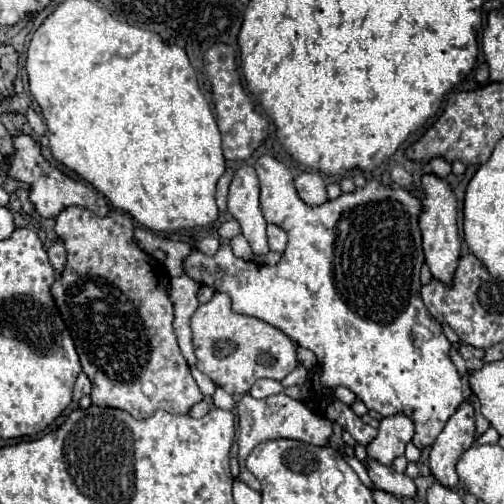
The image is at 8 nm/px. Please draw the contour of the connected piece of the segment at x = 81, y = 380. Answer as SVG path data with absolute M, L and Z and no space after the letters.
M80 372L76 378L76 384L74 384L74 400L78 402L84 394L90 394L90 388L92 388L92 384L90 384L88 376L84 372Z

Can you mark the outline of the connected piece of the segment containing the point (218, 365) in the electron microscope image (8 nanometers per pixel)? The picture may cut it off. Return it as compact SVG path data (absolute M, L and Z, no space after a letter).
M214 294L210 302L198 306L190 318L190 326L196 368L228 394L246 394L260 378L282 380L298 366L294 342L284 332L258 318L236 314L226 294Z

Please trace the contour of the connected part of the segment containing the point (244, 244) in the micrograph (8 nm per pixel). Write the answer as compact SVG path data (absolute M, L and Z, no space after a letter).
M242 234L234 236L234 238L230 240L230 246L232 246L232 252L234 252L238 258L242 258L242 260L254 260L254 254L252 254L252 250L250 250L250 246L248 246L248 240L246 240Z

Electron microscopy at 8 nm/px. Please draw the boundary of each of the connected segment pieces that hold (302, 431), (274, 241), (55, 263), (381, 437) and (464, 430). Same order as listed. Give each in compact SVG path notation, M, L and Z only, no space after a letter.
M281 392L256 400L250 394L246 394L237 405L237 415L239 418L237 424L238 432L238 462L240 467L240 480L244 484L248 484L252 490L260 492L260 482L254 478L252 472L248 472L244 468L248 454L254 450L254 446L258 446L264 440L278 440L278 438L294 438L294 440L302 440L308 442L312 446L324 446L328 444L328 438L332 436L333 423L324 418L316 411L310 410L305 401L295 400Z
M268 224L266 234L268 234L268 246L270 246L270 250L284 252L284 248L286 248L286 232L280 226L276 226L276 224Z
M60 240L50 246L48 258L50 258L50 264L52 264L52 268L56 272L62 272L66 268L66 248L64 248L64 244Z
M396 414L384 418L378 426L378 436L366 446L366 452L376 462L392 466L394 458L404 456L404 448L412 440L412 436L414 436L414 424L408 416Z
M464 402L456 410L456 414L446 422L444 430L440 432L430 450L428 466L442 486L446 488L458 486L456 462L474 444L474 440L476 440L474 408L470 402Z

